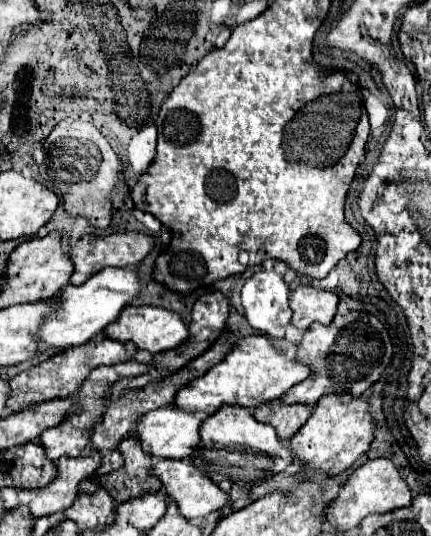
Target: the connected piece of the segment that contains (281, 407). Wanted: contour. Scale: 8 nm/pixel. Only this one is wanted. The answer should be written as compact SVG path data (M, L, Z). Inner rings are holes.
M272 400L264 408L258 408L254 412L254 418L258 422L274 426L280 440L288 440L306 424L310 414L312 414L312 408L306 404L288 406L288 404L282 404L280 400Z

